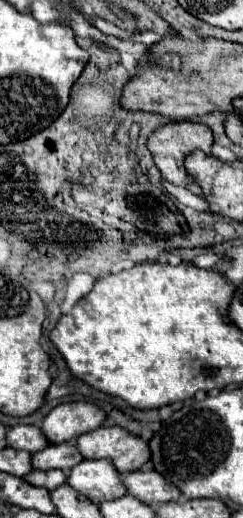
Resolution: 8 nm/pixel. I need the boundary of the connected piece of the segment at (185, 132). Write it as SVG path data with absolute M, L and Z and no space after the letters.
M170 122L170 124L164 124L160 128L156 128L148 140L146 140L146 148L150 150L152 158L154 158L154 164L158 166L158 170L162 172L162 176L172 182L172 184L184 184L188 190L192 190L194 194L198 194L198 186L196 182L186 174L184 170L184 156L190 154L192 150L202 150L206 154L210 154L210 146L212 146L214 138L212 138L212 130L204 124L196 124L196 122Z

